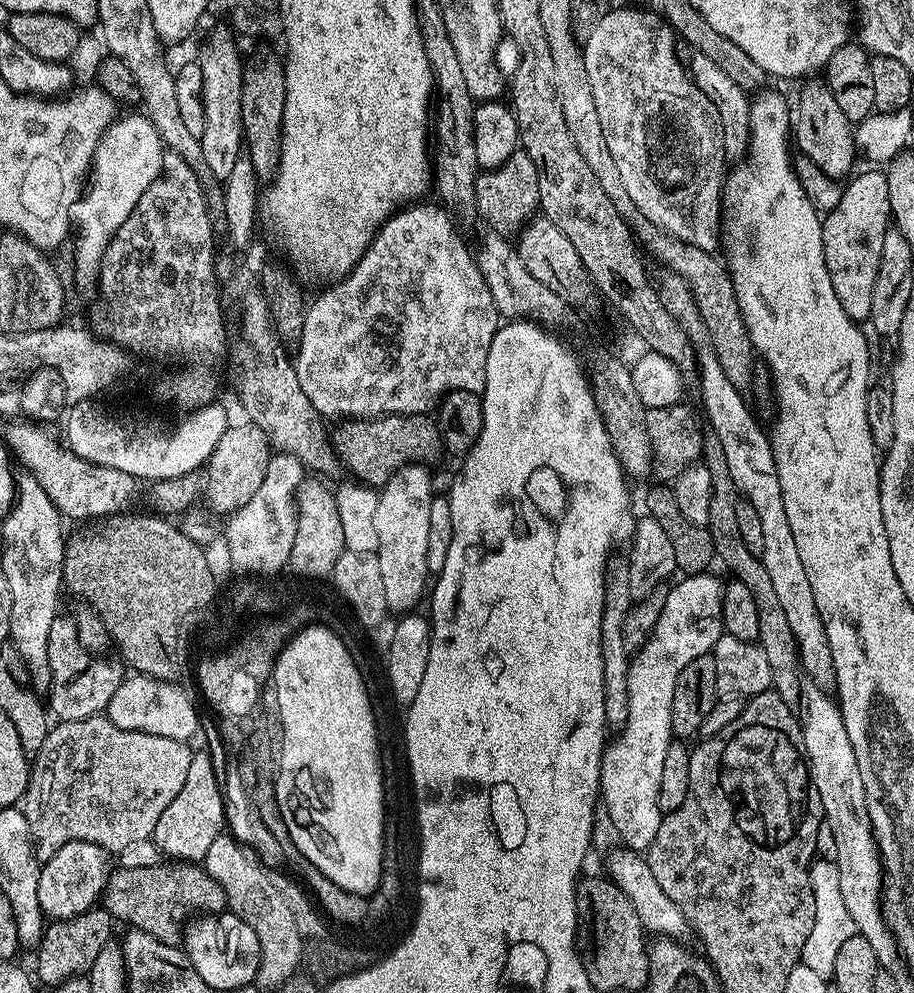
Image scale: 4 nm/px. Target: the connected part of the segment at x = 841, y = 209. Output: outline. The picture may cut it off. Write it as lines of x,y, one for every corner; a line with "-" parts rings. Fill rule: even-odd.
880,170
872,171
876,172
853,175
847,181
849,184
843,185
844,193
838,206
834,206
834,210
830,210
822,220
822,250
834,294
838,294
842,310
846,310
848,317
857,322
867,321
870,314
874,278
878,278
878,262
882,262
882,241
892,224
887,175

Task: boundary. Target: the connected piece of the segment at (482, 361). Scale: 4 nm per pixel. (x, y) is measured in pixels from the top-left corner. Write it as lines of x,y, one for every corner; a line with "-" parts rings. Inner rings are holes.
416,202
388,217
380,231
372,239
372,245
366,250
352,271
342,280
335,281
316,301
307,305
304,314
304,325
300,342
295,349
295,368
298,383
303,393
313,403
314,410
321,417
335,418
375,418
378,416
414,416
427,413
437,407
438,401
448,392
462,390
463,392
483,393
486,382
486,354
490,354
490,342
494,342
494,334
502,323
500,312
494,306
494,298
490,298
490,290
482,278
476,265
475,255
464,245
462,237
456,233
452,220
448,217
449,209
436,204

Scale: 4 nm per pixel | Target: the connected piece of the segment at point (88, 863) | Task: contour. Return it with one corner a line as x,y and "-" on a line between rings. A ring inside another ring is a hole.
70,842
54,854
54,858
43,861
38,882
40,906
44,909
47,919
69,920
80,912
86,912
101,899
104,886
108,882
109,853
90,842

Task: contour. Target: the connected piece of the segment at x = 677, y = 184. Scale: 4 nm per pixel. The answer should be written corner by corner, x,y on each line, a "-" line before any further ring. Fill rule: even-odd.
616,7
609,10
594,26
590,36
582,44
586,58
586,75
590,78
594,106
598,106
598,119
602,121
602,134
606,134
606,146
610,150
610,158
614,158
614,162
618,165
618,174
626,185
626,194
630,194
630,202
634,202
634,206
638,206
640,213
650,223
661,228
666,234
670,234
675,240
682,241
690,248
700,248
702,251
712,254
718,248
716,223
720,220
720,179
724,176
724,160
726,161
724,130
720,126
720,116
716,113
712,99
696,85
685,61
684,64
680,61
680,56
676,53
677,37
667,23
655,11
652,12
639,12
636,8
-
704,192
708,192
708,212
692,212
696,208
696,203
703,198

